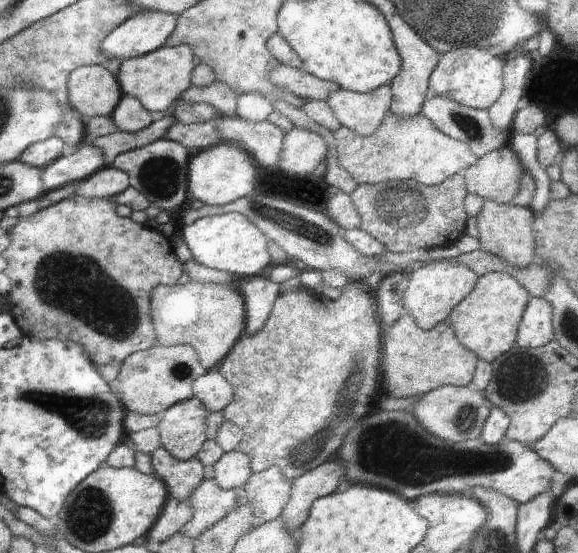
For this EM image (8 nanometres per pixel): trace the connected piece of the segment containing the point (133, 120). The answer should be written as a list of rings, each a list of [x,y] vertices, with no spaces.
[[[126,96],[118,103],[117,110],[113,111],[111,117],[118,130],[135,133],[146,128],[155,120],[156,115],[146,110],[137,98]]]

